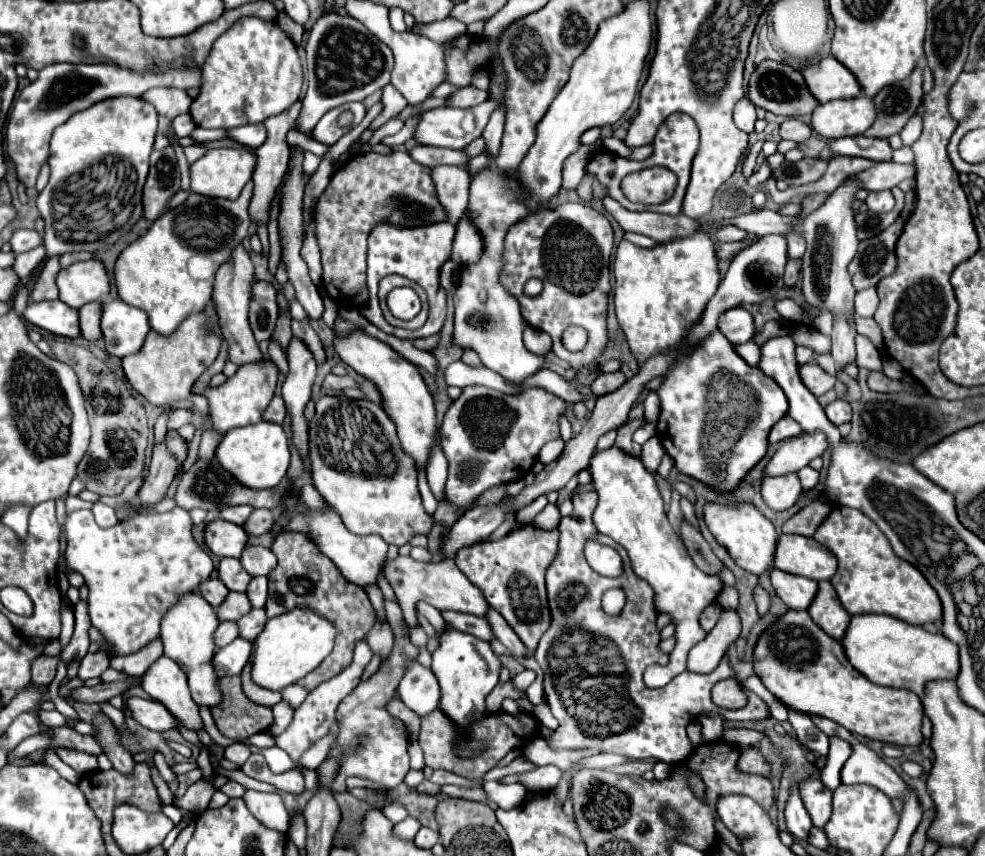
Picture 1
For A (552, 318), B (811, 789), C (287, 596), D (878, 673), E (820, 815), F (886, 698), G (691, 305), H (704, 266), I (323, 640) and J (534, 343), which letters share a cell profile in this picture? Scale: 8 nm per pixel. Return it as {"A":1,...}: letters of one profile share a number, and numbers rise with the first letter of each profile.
{"A":1,"B":2,"C":3,"D":4,"E":2,"F":5,"G":6,"H":6,"I":7,"J":8}

